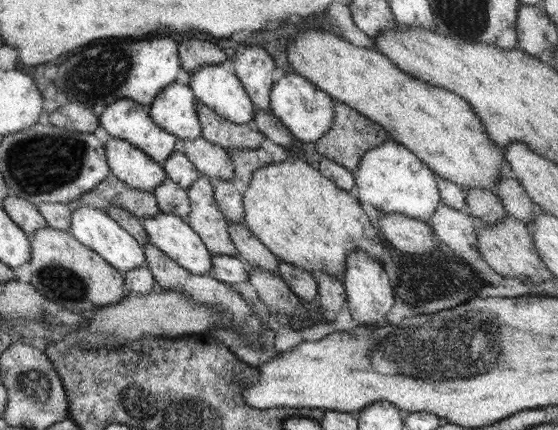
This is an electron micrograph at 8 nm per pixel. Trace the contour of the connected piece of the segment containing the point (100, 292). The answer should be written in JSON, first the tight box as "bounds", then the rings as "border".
{"bounds":[29,225,128,316],"border":[[[46,225],[46,228],[36,230],[30,237],[30,241],[32,256],[29,263],[32,277],[29,283],[42,296],[59,304],[62,308],[89,316],[99,306],[116,304],[128,294],[126,275],[112,267],[91,247],[84,246],[84,243],[76,239],[69,231],[56,230]]]}

